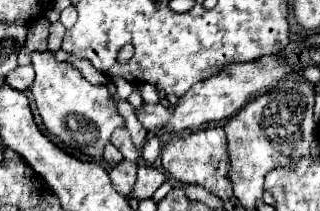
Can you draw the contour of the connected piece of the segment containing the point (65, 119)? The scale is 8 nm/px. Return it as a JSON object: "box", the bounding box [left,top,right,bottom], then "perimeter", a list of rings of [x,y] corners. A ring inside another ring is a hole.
{"box":[30,52,134,158],"perimeter":[[[32,52],[32,66],[36,70],[36,80],[30,92],[46,130],[58,136],[68,148],[74,148],[90,158],[102,158],[112,132],[124,126],[124,118],[118,114],[118,102],[128,98],[130,92],[134,92],[134,86],[126,80],[118,80],[118,92],[116,98],[112,98],[104,84],[90,84],[74,66],[56,62],[52,52]]]}

